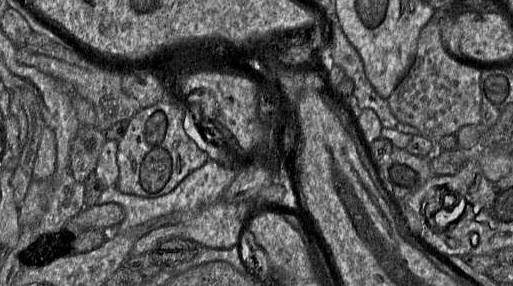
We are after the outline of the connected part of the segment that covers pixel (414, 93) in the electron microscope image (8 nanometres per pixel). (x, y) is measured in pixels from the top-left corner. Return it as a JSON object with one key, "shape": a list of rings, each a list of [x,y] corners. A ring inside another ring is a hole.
{"shape":[[[430,20],[420,31],[420,34],[418,37],[418,43],[417,43],[417,52],[416,52],[415,60],[411,68],[409,69],[406,76],[396,86],[396,88],[391,93],[387,101],[388,101],[391,112],[400,122],[417,128],[421,132],[421,136],[425,136],[429,138],[431,141],[437,141],[445,135],[456,134],[456,132],[463,126],[480,125],[481,123],[481,100],[482,100],[481,91],[480,91],[480,77],[481,77],[480,71],[474,68],[471,68],[471,67],[461,65],[449,56],[448,51],[447,51],[447,41],[444,41],[444,43],[442,42],[441,29],[439,26],[439,22],[437,22],[436,20]]]}

